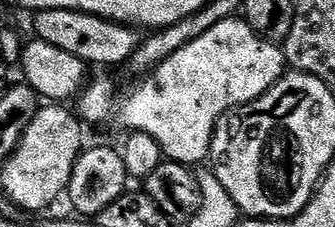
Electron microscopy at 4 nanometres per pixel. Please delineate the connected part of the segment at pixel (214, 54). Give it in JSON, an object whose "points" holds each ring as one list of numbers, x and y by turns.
{"points":[[239,17,227,18,222,20,222,24,214,24,214,28,210,28,210,32,205,32,203,36,198,36,198,40,190,40,190,44,186,44,186,48,178,48,178,52,174,52,174,56,170,56,161,66,157,66,155,70,147,75,148,78,141,86,136,86,132,90,132,95,124,102,124,107,120,110,120,118,124,121,124,126,128,132,136,131,145,133,146,136,152,136,157,144,160,145,161,152,165,159,181,162,182,165,192,168,195,162,200,162,209,157,212,153,212,134,216,130,216,121,229,110,236,109,237,106,246,106,248,103,258,100,267,90,270,89,279,78,283,78,286,73,286,63,284,60,284,51,275,42,268,42,260,35,252,31,251,26]]}

